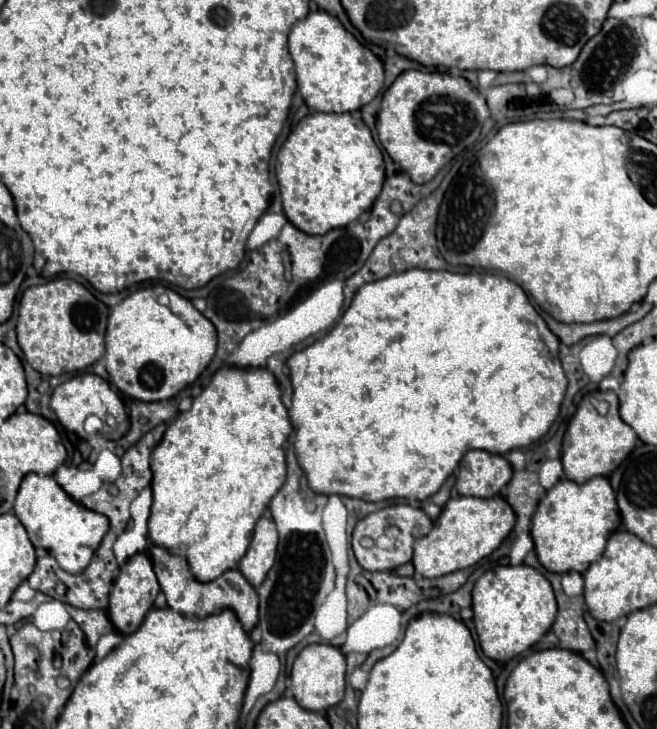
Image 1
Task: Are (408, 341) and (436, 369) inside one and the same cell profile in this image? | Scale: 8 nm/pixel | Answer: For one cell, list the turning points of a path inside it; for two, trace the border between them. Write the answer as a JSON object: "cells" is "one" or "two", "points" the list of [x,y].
{"cells":"one","points":[[420,361]]}

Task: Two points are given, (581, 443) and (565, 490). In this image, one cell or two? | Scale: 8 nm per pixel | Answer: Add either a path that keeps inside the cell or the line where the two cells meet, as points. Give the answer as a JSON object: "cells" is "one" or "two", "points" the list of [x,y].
{"cells":"two","points":[[565,477],[567,477],[569,480],[575,481],[577,484],[584,484],[585,482],[587,482],[587,480],[590,480],[595,476],[608,477]]}

